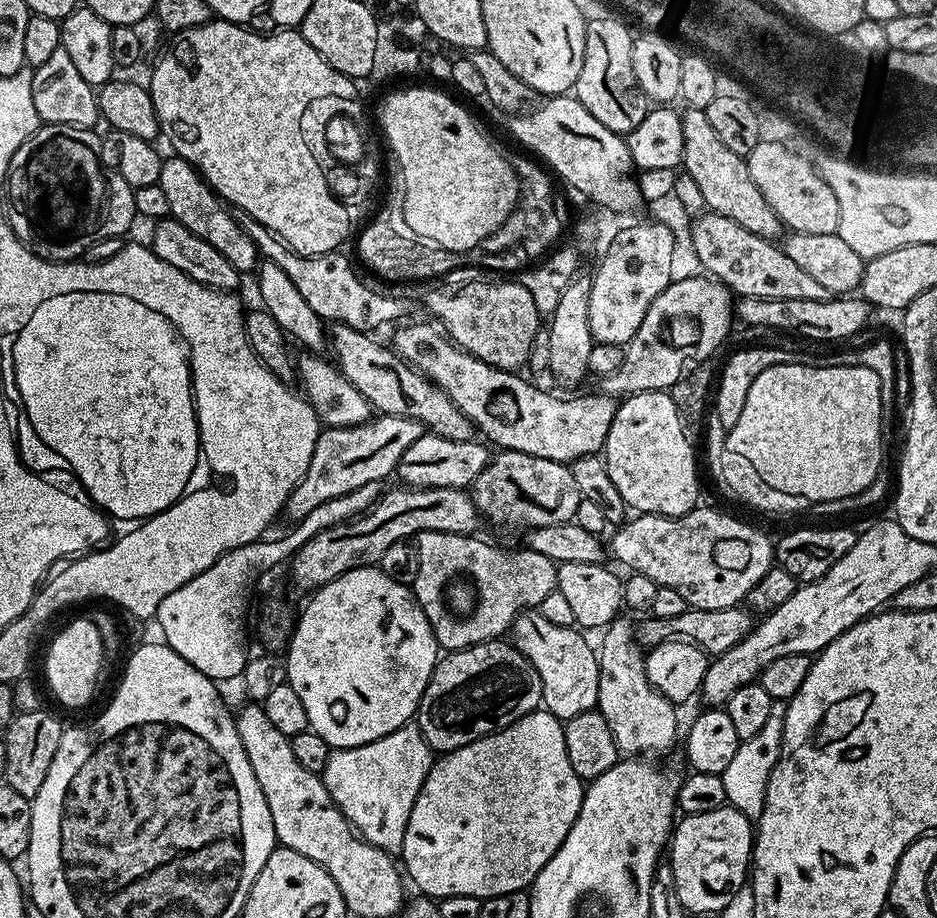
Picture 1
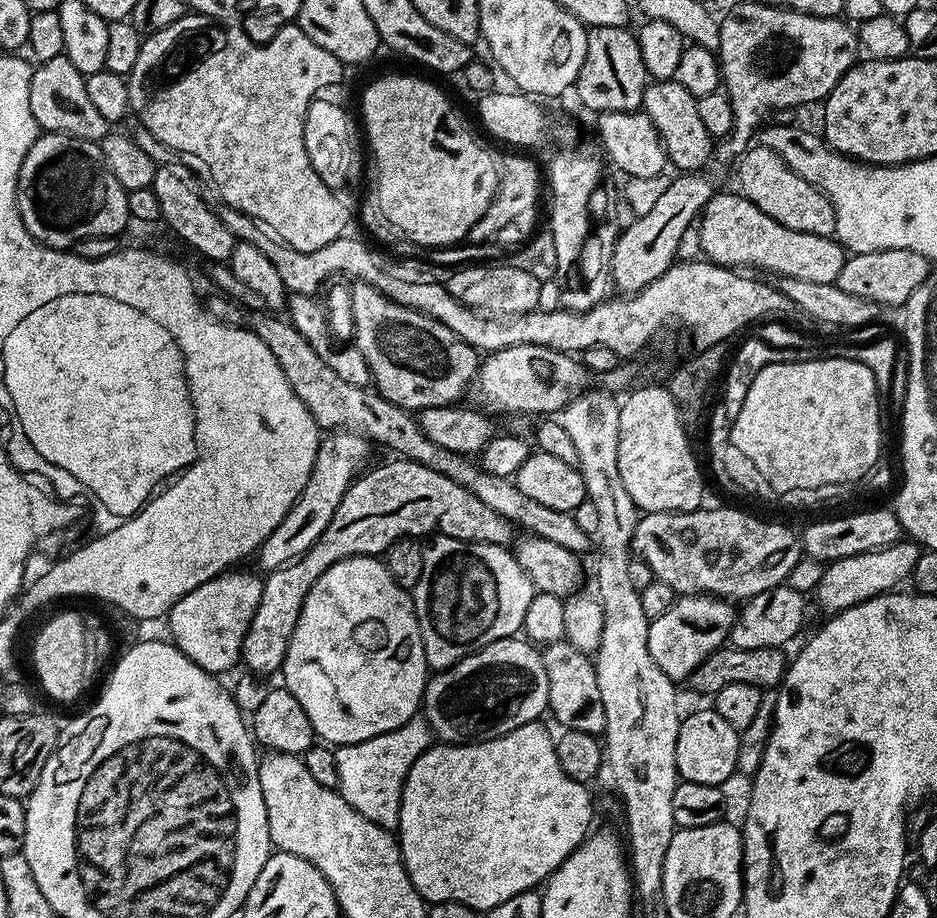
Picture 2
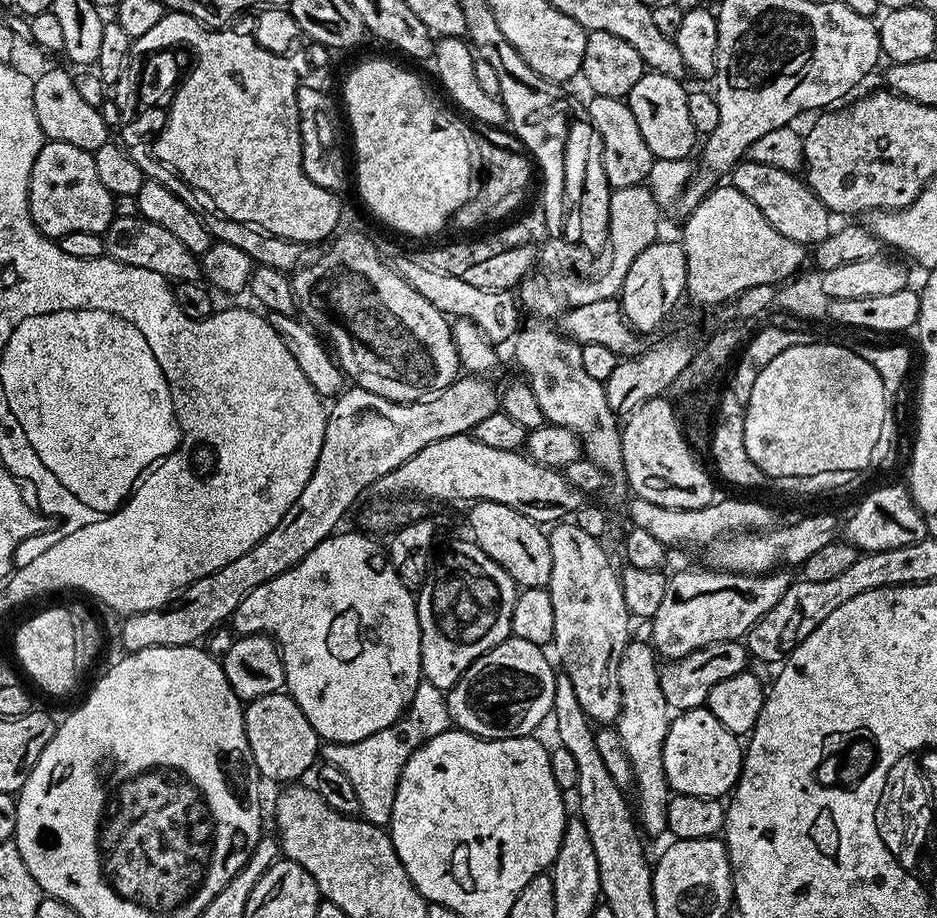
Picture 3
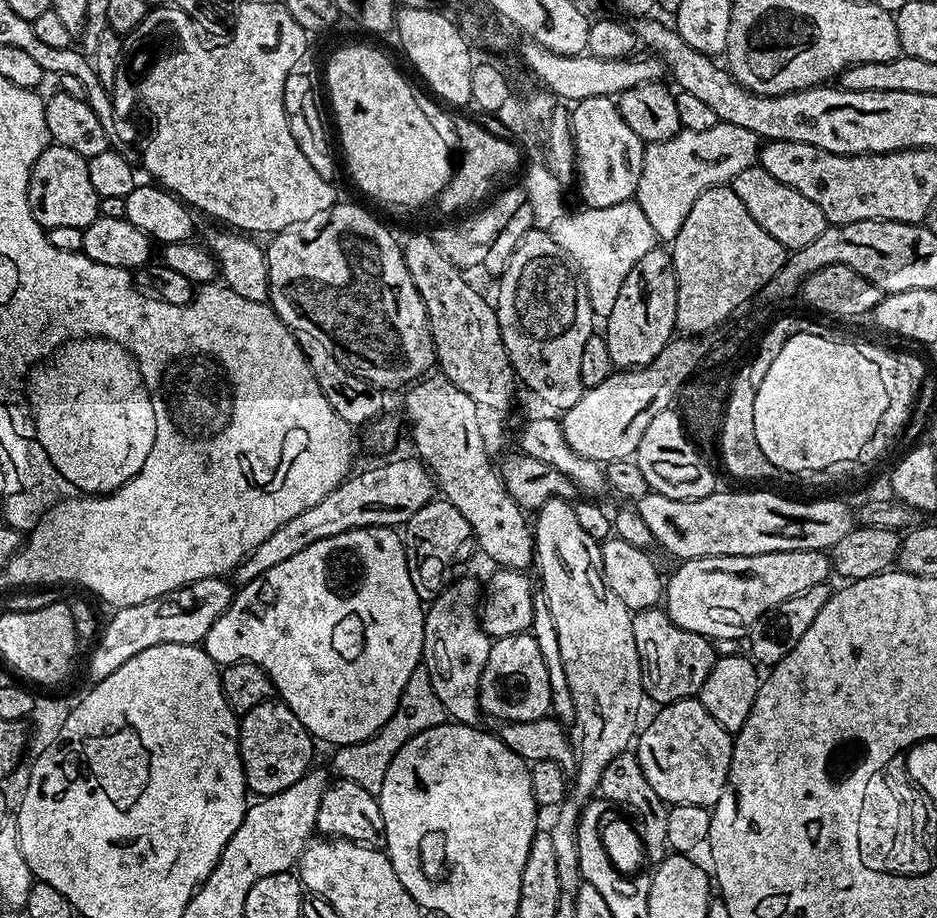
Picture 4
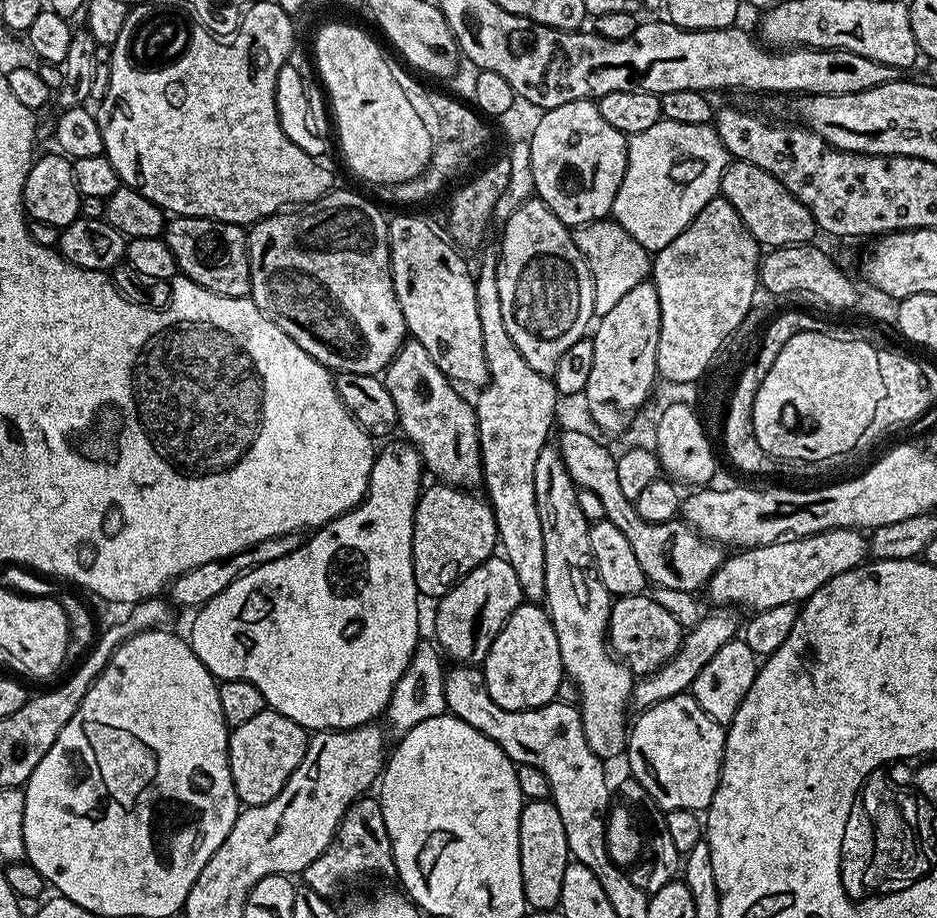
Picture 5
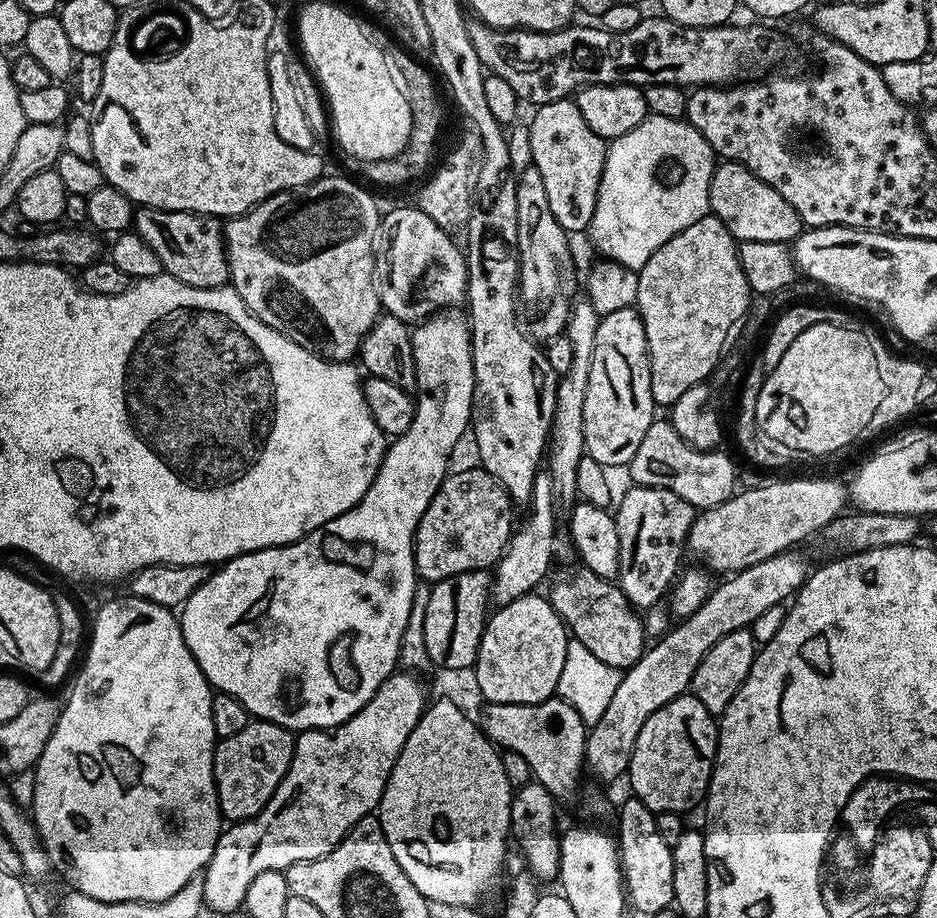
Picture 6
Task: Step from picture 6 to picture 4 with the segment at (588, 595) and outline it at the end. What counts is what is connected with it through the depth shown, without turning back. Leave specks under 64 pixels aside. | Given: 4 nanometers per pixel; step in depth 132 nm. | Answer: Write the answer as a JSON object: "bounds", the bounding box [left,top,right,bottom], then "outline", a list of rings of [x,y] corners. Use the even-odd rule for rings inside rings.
{"bounds":[632,607,718,706],"outline":[[[663,607],[647,608],[632,617],[634,638],[640,655],[640,673],[647,699],[656,706],[699,697],[702,682],[718,659],[717,645],[706,636],[682,630],[669,618]]]}

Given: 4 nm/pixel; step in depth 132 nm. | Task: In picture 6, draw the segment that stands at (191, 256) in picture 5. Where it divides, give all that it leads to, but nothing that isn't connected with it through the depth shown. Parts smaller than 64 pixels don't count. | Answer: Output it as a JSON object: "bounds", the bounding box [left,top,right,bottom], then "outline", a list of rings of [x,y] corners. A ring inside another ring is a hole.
{"bounds":[134,206,229,288],"outline":[[[140,206],[134,212],[134,230],[142,242],[158,254],[160,267],[167,275],[199,288],[223,288],[229,283],[228,247],[224,244],[224,230],[217,217]]]}

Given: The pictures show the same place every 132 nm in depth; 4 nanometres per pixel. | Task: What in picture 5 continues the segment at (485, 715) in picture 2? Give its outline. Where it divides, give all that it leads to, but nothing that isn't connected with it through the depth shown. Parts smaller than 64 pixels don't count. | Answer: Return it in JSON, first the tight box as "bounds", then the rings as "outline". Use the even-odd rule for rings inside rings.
{"bounds":[482,602,566,712],"outline":[[[522,602],[510,614],[506,626],[494,638],[482,665],[486,690],[498,706],[515,712],[531,712],[557,699],[559,684],[566,679],[562,654],[558,650],[558,634],[554,634],[547,607],[536,602]]]}

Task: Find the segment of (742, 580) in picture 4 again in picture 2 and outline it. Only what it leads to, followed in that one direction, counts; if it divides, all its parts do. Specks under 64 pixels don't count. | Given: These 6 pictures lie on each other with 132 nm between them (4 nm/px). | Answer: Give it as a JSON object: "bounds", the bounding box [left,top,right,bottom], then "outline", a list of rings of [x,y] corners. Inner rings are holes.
{"bounds":[649,596,737,682],"outline":[[[680,596],[662,618],[654,618],[649,623],[650,658],[654,658],[658,670],[673,682],[687,681],[711,652],[725,647],[737,615],[737,609],[718,596]]]}

